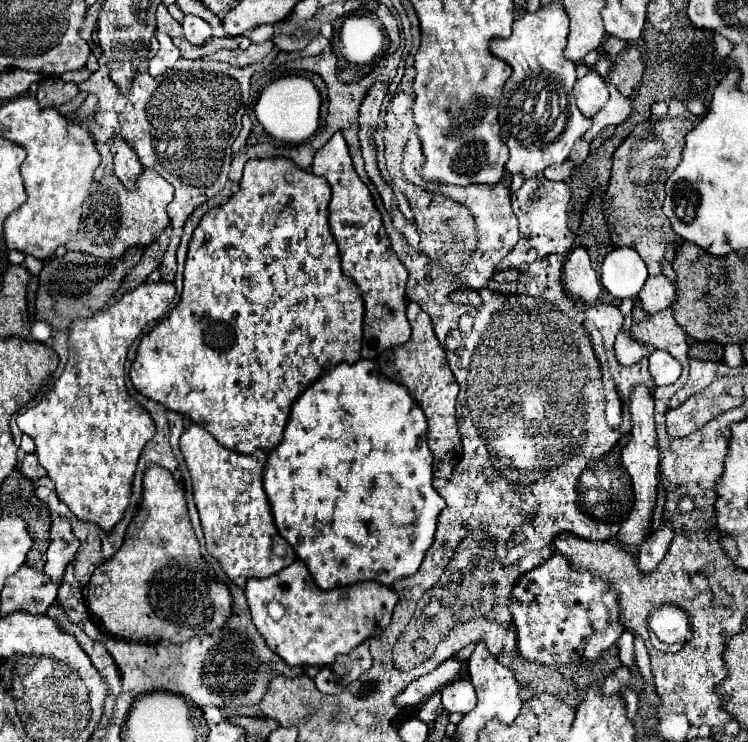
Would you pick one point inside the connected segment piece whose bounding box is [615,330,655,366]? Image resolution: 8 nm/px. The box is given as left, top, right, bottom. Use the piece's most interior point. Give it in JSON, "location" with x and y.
{"location":[628,350]}

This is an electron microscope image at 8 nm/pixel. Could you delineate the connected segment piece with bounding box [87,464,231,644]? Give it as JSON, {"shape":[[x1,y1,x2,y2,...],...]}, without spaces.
{"shape":[[151,464,143,474,141,500,143,502,139,506,139,512,133,516,121,548,109,560,105,560,91,576,87,592,89,610,103,622,109,634,137,642,169,640,181,644,195,636,201,636,197,632,209,634,217,628,223,628,225,620,231,616,231,594,223,582,211,576,207,562,199,554,199,542,189,522,181,484,173,478,167,468]]}

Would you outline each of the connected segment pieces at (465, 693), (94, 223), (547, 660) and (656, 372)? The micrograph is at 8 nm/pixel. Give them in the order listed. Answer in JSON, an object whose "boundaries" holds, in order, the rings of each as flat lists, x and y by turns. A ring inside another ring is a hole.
{"boundaries":[[[459,678,459,680,453,680,451,684,447,684,441,690,441,696,443,696,443,706,447,712,467,714,477,704,475,688,473,688,471,680,467,680,467,678]],[[145,168,137,178,135,190,129,190,117,180,117,176,105,174,89,188,89,196,83,204,81,228,75,242,67,242,69,250,93,254,99,258,121,258,127,248,135,244,151,244,167,228,169,216,165,206,173,200,173,186,165,182,157,172]],[[555,552,541,566,521,574,511,592,509,610,517,628,521,656,547,666,561,666,583,654,591,634,619,620,619,596,613,584,575,568,565,556]],[[655,350,649,356,649,372,657,386,669,386,681,376,681,364,669,352]]]}

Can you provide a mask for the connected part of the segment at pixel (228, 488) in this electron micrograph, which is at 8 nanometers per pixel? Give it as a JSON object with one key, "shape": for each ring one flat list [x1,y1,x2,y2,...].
{"shape":[[191,424,181,436,181,454,189,468,199,510,205,548,221,564,223,572,233,584,245,588,247,578,267,578,295,562,295,552,279,536,267,496,263,492,263,466,267,454,235,454,223,448,207,430]]}

